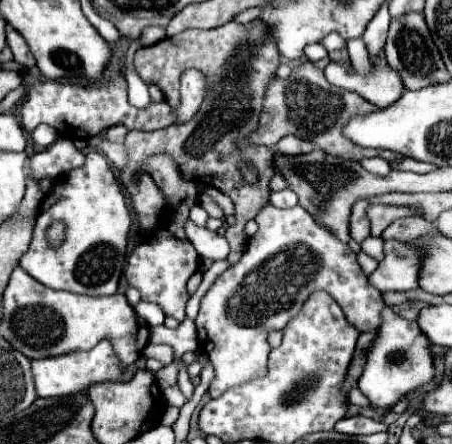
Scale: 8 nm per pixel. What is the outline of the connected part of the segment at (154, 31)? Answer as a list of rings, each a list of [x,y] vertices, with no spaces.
[[[159,26],[147,27],[139,37],[139,42],[141,46],[150,46],[159,42],[159,40],[165,38],[166,37],[165,29],[160,28],[161,27]]]

